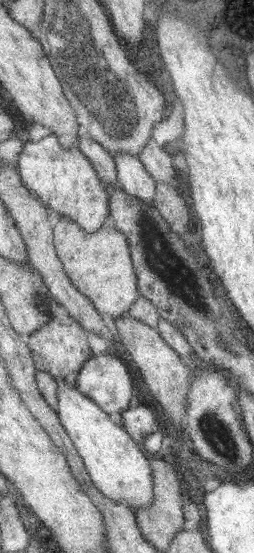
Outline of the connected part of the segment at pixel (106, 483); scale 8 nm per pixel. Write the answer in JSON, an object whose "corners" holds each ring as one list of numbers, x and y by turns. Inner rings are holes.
{"corners":[[40,370,40,392,44,392,44,398,48,404,60,414,60,420,64,422,64,428,72,436,76,448,80,450,80,456,84,458,88,472,92,474,92,480,96,486,114,502,128,502,134,510,150,508,156,500,156,478,152,468,152,456,146,454,146,450,128,434,124,426,118,426,112,422,110,414,92,398,84,396,80,388,76,388,74,378,62,380,64,386,58,390,56,382,50,372]]}

